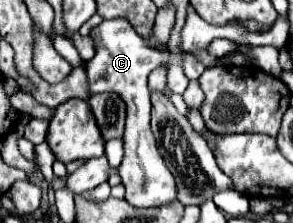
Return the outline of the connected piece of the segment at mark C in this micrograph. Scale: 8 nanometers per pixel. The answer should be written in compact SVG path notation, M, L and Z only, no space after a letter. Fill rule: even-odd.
M103 19L89 33L95 43L95 57L87 61L87 79L91 93L117 93L127 105L127 125L123 135L125 157L119 165L119 175L127 189L127 201L135 207L163 207L177 201L175 177L167 169L161 153L157 151L157 143L151 131L151 101L147 89L147 75L163 63L169 64L168 89L183 94L189 80L182 68L182 55L169 51L159 51L147 47L147 41L141 39L123 19Z

